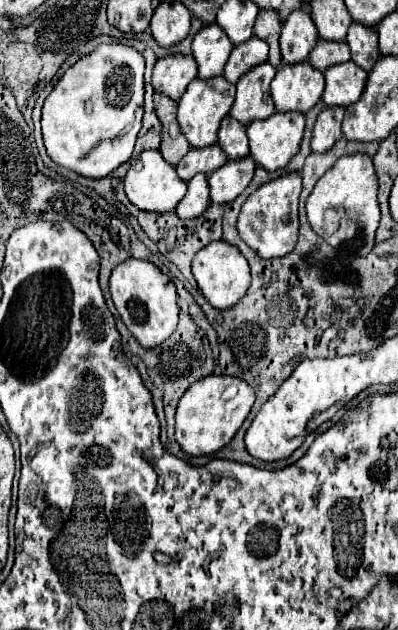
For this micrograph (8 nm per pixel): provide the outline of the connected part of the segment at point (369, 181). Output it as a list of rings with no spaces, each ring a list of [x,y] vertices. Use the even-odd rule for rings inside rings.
[[[350,154],[342,156],[314,186],[308,202],[306,202],[306,216],[312,226],[312,230],[322,236],[330,246],[340,246],[344,240],[354,238],[358,232],[362,232],[362,242],[364,248],[362,252],[370,250],[374,246],[374,232],[380,222],[380,208],[376,202],[376,192],[378,192],[378,182],[376,182],[376,172],[372,158],[368,154]],[[336,210],[340,216],[338,228],[334,232],[326,230],[326,220],[328,212]]]

